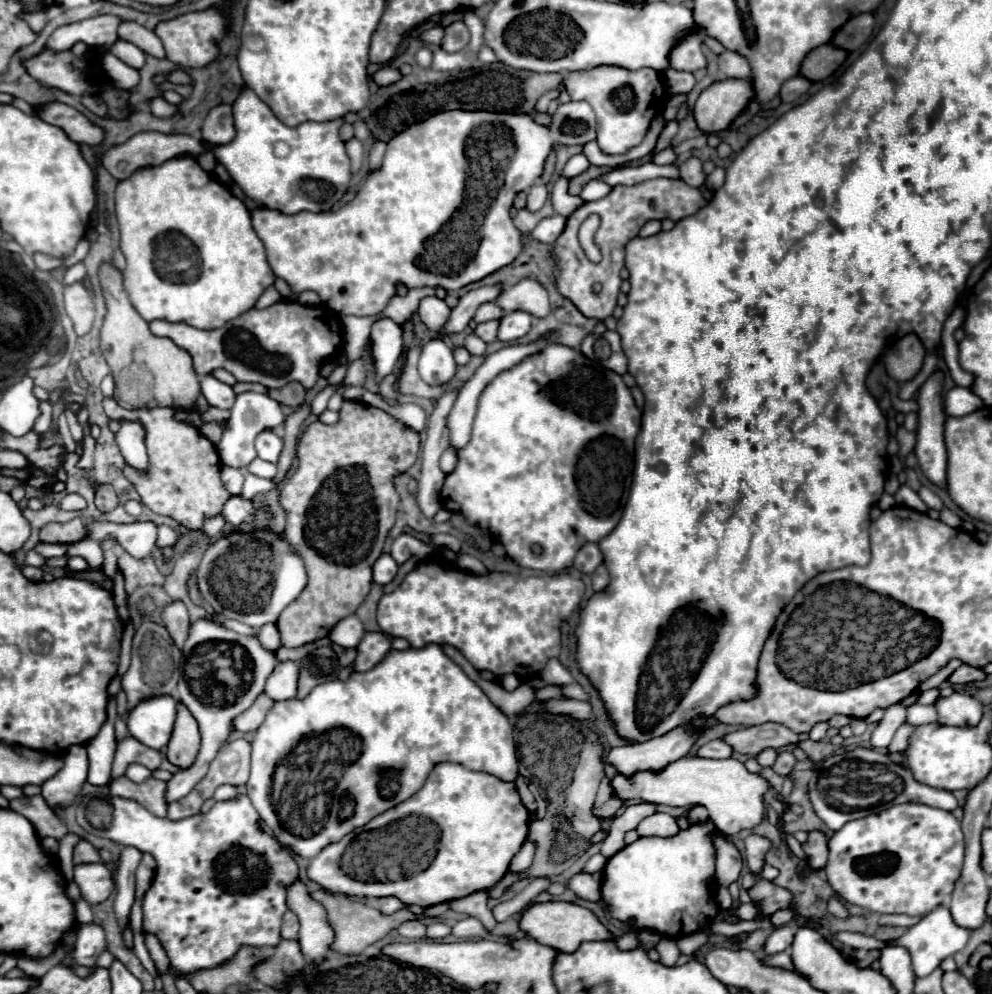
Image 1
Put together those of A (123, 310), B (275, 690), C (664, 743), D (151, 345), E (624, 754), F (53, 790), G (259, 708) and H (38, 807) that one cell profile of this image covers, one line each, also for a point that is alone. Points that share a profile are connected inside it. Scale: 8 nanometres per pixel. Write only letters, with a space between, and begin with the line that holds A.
A D
B
C E
F
G
H

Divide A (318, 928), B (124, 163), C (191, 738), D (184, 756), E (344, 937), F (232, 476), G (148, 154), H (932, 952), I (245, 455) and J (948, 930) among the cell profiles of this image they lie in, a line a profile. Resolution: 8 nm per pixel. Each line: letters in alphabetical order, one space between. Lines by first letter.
A
B G
C D
E
F
H J
I

